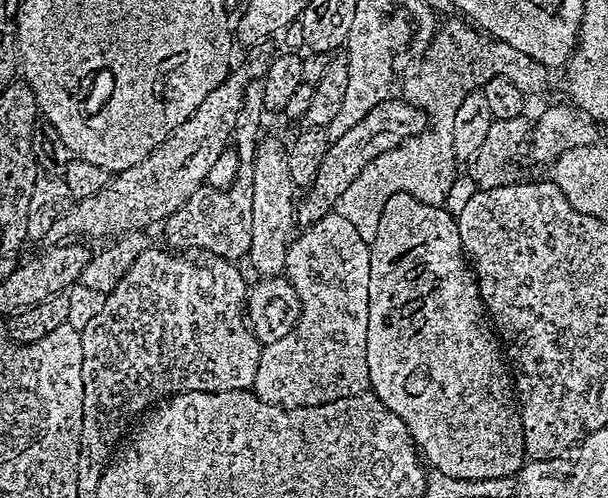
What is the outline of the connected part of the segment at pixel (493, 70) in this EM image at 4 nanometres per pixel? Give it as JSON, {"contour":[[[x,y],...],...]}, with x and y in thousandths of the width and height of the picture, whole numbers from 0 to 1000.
{"contour":[[[737,44],[711,76],[704,102],[697,108],[697,127],[686,137],[664,165],[661,195],[676,213],[688,215],[704,235],[704,259],[688,273],[668,281],[655,297],[641,305],[628,305],[563,386],[553,406],[551,428],[559,430],[609,490],[615,474],[622,474],[622,442],[628,434],[628,418],[641,394],[660,388],[676,365],[689,357],[711,357],[711,373],[717,382],[683,384],[688,402],[722,414],[732,402],[724,380],[737,373],[750,357],[750,325],[753,311],[747,305],[747,233],[760,211],[760,201],[773,193],[773,185],[791,179],[813,153],[826,153],[839,161],[865,193],[875,189],[888,197],[901,181],[903,135],[893,133],[885,120],[852,104],[852,96],[839,96],[839,88],[821,84],[775,50],[757,44]]]}

